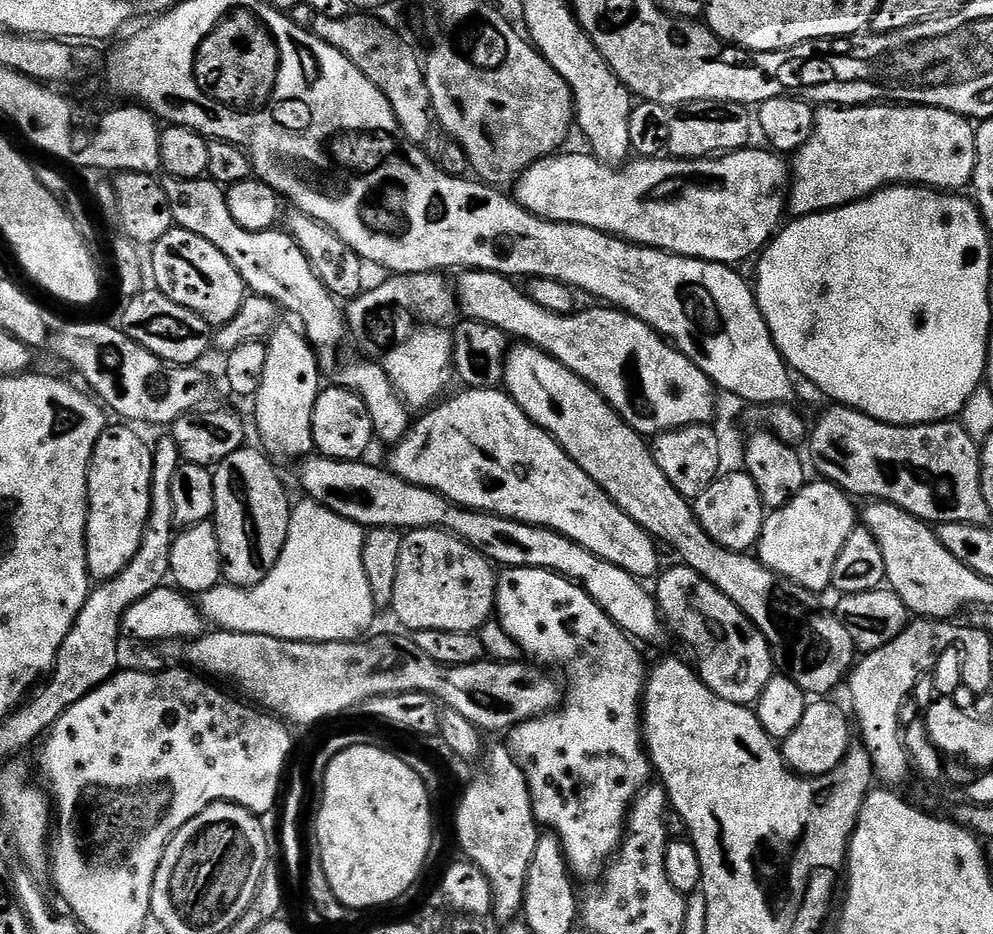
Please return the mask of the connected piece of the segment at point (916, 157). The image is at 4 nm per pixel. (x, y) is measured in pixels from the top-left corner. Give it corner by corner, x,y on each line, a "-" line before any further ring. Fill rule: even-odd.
820,106
814,113
809,140
794,152
796,161
790,164
790,191
786,208
793,217
829,212
831,208
853,204
873,192
897,184
950,193
971,185
976,165
976,128
966,116
923,106

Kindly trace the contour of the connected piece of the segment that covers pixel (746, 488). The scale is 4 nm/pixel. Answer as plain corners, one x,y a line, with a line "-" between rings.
743,470
727,472
717,476
714,483
702,495
696,497
696,516
706,534
714,538
714,542
735,552
748,552
755,549
756,542
760,539
766,509
758,494
758,486
754,486
754,478
750,478

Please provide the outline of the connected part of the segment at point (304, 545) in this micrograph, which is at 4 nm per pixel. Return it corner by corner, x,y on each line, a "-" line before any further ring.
304,498
292,510
286,546
270,574
253,588
233,588
221,582
215,588
199,593
198,607
207,623
226,632
262,634
279,640
310,640
314,644
329,644
339,640
359,640
371,633
372,619
378,606
370,594
366,566
362,566
365,529
360,525
326,510
318,502

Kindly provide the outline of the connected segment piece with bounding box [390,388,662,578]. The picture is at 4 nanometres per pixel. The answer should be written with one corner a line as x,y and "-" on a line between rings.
468,388
460,390
453,400
445,399
443,402
437,403
435,406
429,407
423,413
424,416
420,421
413,423
409,427
408,432
401,438
399,444
391,449
392,464
390,470
398,478
402,478
406,482
410,482
414,486
422,486
434,490
438,494
445,496
451,504
458,504
462,508
471,508
474,512
491,512
494,516
505,516
511,520
517,520
523,524
537,524
539,528
548,528
552,532
562,534
566,538
570,538
574,542
578,542
578,546
582,546
586,550
590,550
590,554
594,554
598,558
602,558
606,562
610,562
614,566
618,566
622,570
626,570
631,576
637,578
645,578
644,576
655,577
662,568
662,557
656,552
657,541
649,534
645,528
638,526
638,522
634,522
634,518
630,518
630,514
626,514
619,506
606,495
592,479
590,474
586,474
586,470
582,470
576,463
564,452
564,447
553,438
551,434
545,432
543,428
537,426
522,409
512,401
507,391
500,388

